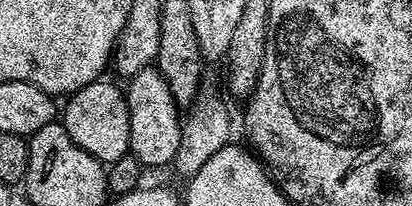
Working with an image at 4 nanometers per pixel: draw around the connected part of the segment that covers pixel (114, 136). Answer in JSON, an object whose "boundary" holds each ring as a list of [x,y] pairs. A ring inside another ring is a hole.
{"boundary":[[[99,80],[80,88],[65,99],[66,107],[60,110],[60,121],[68,136],[84,152],[96,156],[103,164],[120,160],[130,148],[130,117],[123,87],[113,86],[107,80]]]}

